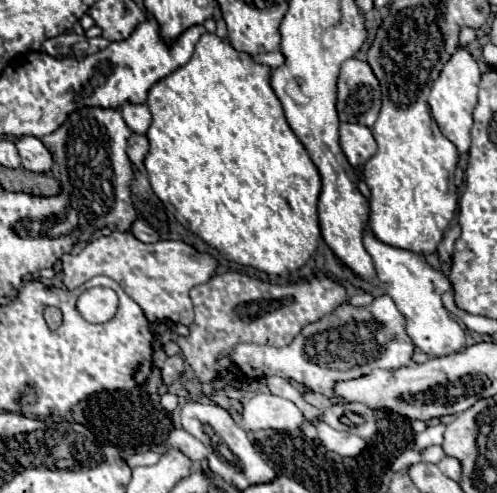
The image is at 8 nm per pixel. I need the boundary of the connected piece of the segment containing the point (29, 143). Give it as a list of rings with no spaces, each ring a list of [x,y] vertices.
[[[22,136],[16,140],[16,148],[18,154],[22,158],[22,166],[26,170],[38,172],[38,174],[48,174],[54,160],[50,150],[42,144],[42,140],[34,138],[34,136]]]

